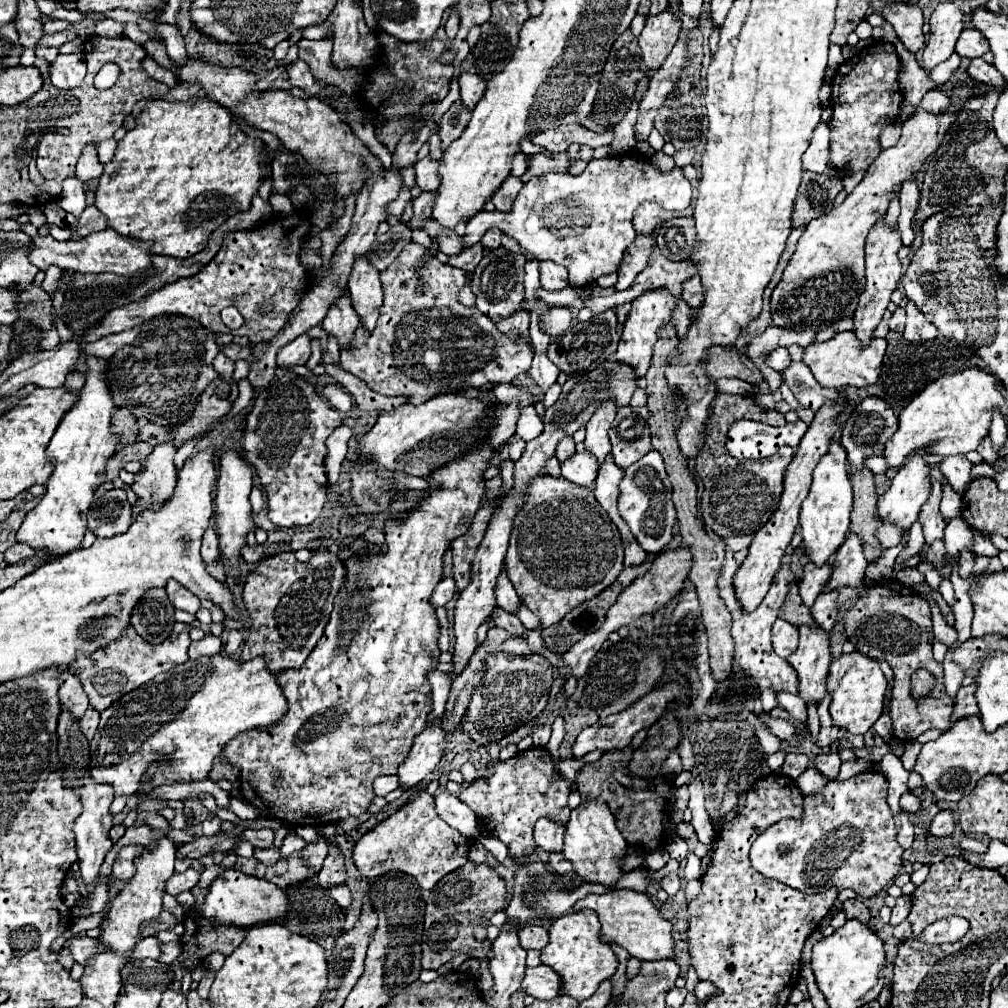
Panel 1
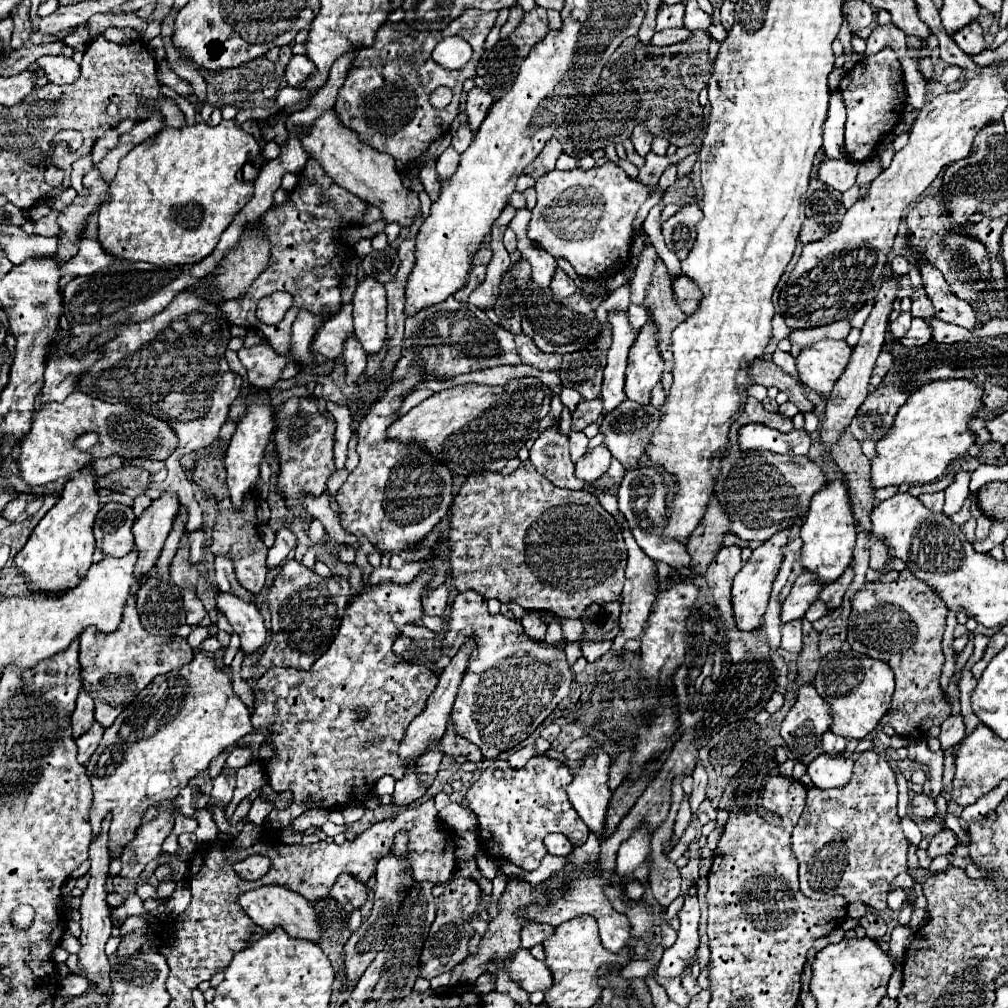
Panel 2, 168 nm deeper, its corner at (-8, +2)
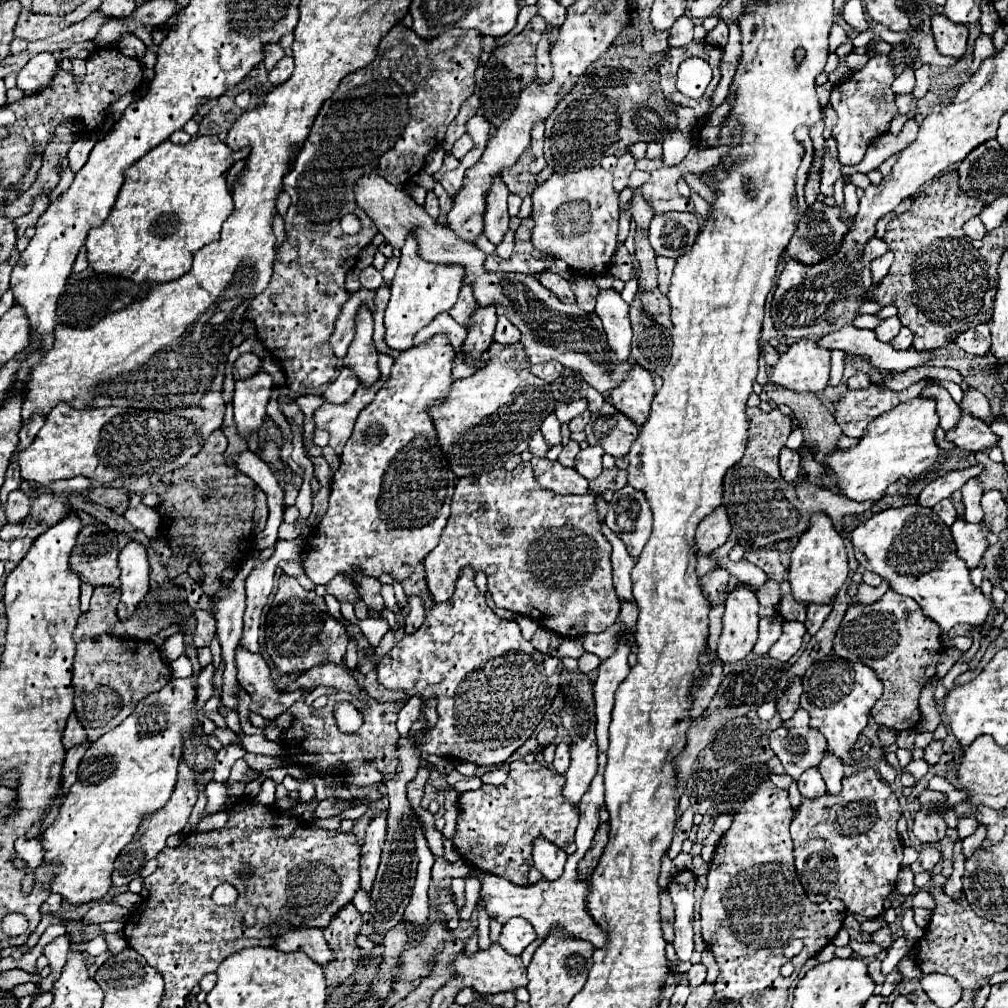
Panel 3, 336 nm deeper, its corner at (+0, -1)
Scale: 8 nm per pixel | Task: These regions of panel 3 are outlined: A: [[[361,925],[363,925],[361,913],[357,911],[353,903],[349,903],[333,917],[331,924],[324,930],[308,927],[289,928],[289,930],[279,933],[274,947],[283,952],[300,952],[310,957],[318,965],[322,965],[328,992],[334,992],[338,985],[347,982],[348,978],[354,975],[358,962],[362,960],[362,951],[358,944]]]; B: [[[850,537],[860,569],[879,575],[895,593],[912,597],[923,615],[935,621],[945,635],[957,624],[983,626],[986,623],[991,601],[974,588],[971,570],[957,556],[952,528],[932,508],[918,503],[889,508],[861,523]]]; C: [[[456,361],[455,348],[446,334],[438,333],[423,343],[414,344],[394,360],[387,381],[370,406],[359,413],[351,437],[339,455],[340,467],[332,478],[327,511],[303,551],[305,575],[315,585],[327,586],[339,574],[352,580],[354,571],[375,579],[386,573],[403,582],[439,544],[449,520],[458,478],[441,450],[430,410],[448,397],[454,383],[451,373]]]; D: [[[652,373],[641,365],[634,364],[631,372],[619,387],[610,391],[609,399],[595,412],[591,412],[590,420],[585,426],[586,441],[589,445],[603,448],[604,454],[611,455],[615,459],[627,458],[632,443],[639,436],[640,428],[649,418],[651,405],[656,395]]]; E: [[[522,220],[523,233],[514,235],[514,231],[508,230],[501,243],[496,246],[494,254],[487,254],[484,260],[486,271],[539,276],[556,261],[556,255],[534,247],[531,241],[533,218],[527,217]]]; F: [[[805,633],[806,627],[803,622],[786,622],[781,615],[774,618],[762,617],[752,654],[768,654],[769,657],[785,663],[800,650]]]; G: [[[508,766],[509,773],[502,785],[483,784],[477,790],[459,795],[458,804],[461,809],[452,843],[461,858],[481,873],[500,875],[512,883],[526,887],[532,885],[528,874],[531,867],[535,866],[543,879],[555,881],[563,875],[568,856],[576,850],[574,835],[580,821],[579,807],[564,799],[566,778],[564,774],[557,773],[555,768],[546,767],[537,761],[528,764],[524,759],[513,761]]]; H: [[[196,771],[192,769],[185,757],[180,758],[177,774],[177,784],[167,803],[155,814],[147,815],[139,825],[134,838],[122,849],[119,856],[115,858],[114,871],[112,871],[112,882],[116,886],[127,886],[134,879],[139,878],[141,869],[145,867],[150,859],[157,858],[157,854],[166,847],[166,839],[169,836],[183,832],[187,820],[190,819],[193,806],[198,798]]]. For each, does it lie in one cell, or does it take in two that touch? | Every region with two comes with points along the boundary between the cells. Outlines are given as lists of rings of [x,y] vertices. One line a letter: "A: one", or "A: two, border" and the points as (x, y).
A: two, border (323, 930), (323, 938), (330, 946), (335, 958), (323, 967)
B: one
C: one
D: two, border (609, 399), (620, 412), (625, 414), (639, 428)
E: two, border (514, 235), (512, 251), (507, 258), (501, 258), (497, 254), (493, 254)
F: two, border (786, 622), (782, 626), (778, 638), (768, 649), (768, 653)
G: two, border (567, 856), (558, 846), (539, 837), (533, 843), (531, 851), (534, 865)
H: one

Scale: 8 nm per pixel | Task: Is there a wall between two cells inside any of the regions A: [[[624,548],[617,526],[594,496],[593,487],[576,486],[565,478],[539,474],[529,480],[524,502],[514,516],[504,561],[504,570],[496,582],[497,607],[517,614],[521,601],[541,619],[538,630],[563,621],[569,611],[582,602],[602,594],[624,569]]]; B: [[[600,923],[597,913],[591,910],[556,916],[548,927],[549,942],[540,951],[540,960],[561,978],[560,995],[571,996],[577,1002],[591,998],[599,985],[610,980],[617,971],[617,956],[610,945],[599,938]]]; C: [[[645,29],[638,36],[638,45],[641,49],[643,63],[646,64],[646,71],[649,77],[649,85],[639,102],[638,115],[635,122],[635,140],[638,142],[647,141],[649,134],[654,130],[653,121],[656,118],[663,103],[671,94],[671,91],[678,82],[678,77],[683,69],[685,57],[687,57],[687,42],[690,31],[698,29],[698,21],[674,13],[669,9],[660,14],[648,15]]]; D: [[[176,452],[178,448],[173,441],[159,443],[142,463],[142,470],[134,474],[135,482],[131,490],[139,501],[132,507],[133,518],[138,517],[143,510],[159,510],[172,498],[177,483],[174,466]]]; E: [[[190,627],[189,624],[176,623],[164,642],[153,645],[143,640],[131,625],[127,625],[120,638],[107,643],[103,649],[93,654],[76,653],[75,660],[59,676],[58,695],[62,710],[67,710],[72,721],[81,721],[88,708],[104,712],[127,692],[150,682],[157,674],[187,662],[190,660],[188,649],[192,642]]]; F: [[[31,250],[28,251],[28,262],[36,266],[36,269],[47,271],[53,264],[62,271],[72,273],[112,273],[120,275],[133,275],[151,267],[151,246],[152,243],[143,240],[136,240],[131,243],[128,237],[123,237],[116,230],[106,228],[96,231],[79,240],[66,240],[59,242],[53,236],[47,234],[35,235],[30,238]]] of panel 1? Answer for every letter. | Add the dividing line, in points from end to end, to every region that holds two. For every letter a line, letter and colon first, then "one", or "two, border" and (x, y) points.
A: two, border (504, 569), (507, 580), (520, 600)
B: one
C: two, border (683, 16), (677, 41), (658, 69), (649, 78)
D: one
E: two, border (66, 670), (79, 680), (90, 706)
F: one

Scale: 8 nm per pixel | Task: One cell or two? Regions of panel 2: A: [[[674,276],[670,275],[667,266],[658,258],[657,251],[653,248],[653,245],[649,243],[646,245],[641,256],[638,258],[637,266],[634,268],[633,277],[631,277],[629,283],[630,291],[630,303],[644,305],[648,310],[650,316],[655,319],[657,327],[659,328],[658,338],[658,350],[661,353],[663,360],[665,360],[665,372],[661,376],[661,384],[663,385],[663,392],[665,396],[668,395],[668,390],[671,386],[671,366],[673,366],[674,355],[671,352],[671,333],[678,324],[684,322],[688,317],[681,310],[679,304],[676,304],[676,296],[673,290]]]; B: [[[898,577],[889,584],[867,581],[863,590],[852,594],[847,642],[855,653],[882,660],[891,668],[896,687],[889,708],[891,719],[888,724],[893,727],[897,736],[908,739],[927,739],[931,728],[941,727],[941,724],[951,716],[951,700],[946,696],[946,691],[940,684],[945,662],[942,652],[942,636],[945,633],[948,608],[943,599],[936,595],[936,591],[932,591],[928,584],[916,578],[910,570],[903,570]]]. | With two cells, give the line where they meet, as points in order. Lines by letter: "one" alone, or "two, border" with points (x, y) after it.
A: two, border (657, 256), (655, 267), (646, 288), (644, 304)
B: one

